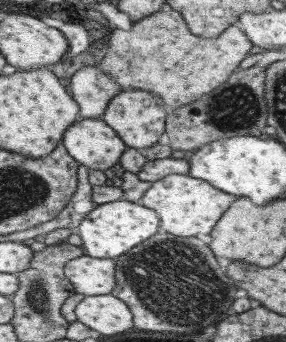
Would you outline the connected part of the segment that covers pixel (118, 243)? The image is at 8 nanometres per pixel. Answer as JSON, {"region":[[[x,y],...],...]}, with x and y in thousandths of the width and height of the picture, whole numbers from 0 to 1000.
{"region":[[[416,582],[339,596],[318,611],[262,670],[283,699],[297,746],[322,754],[388,754],[434,743],[472,716],[521,699],[556,675],[552,629],[542,617],[472,591]]]}

